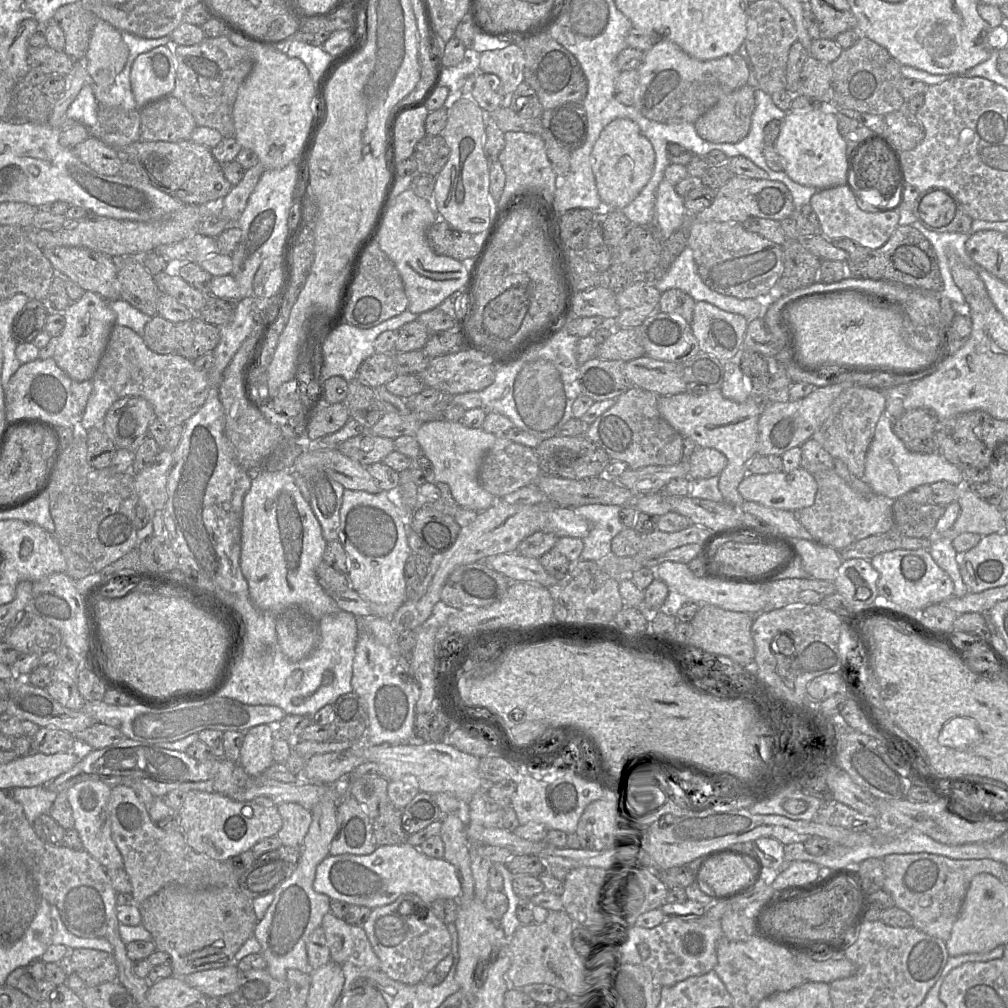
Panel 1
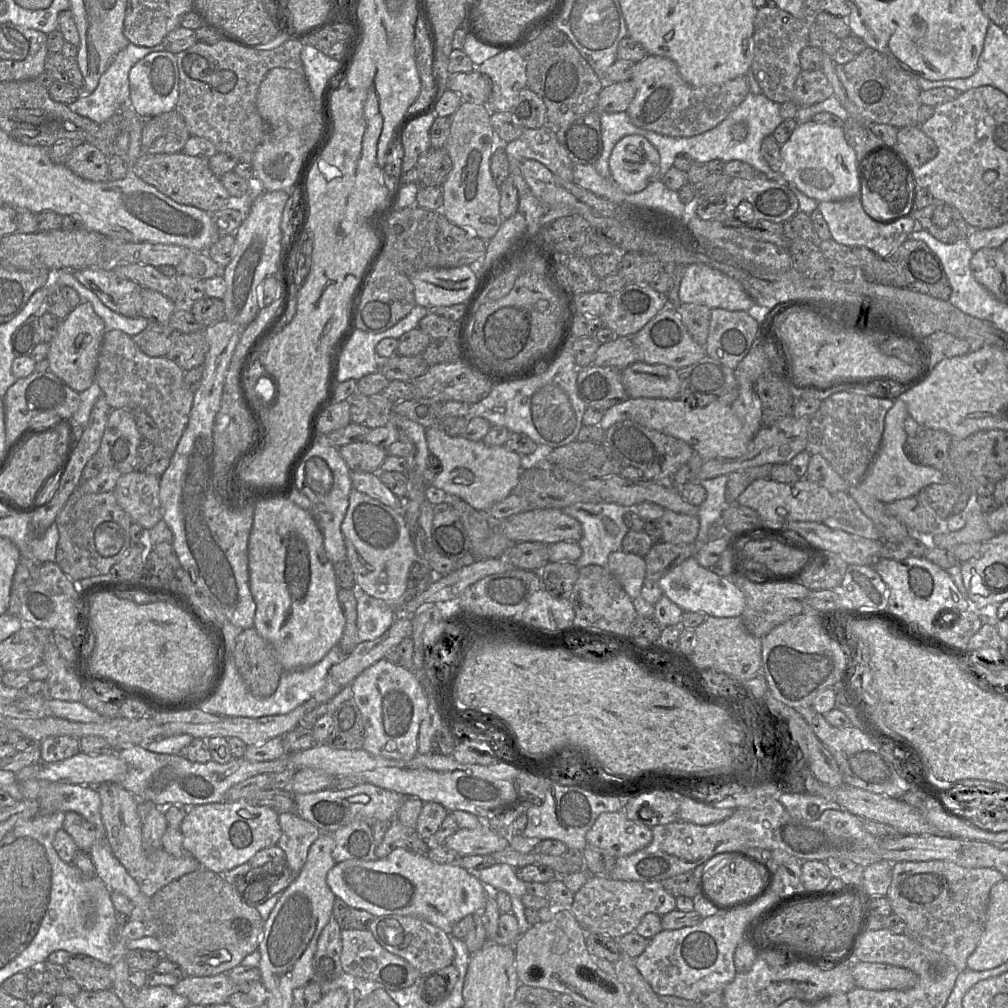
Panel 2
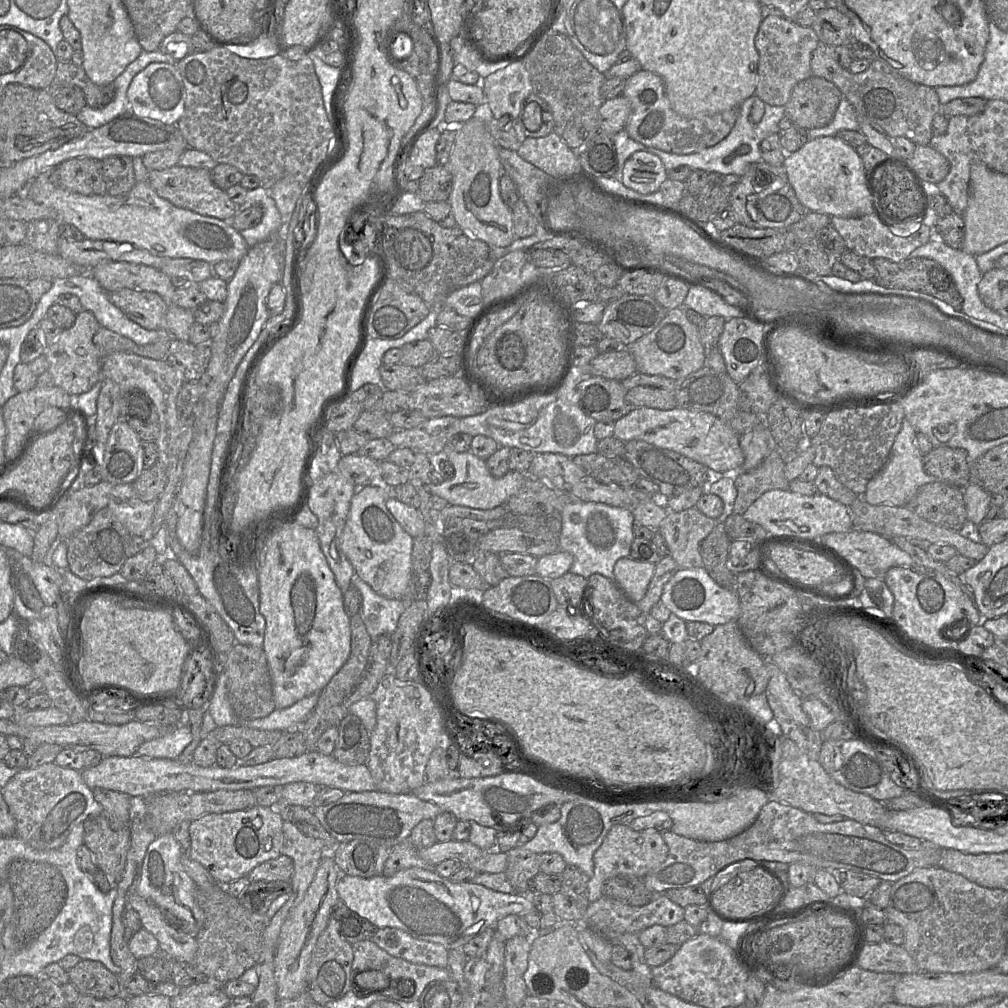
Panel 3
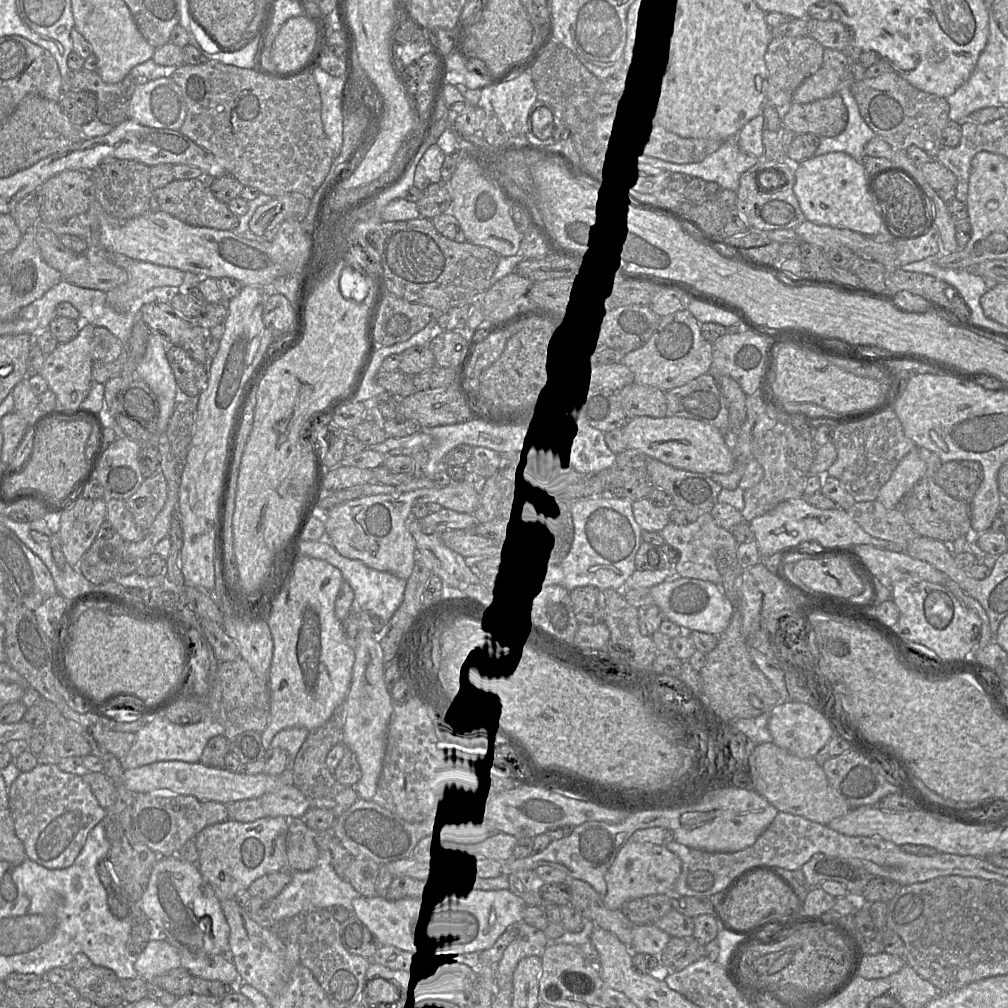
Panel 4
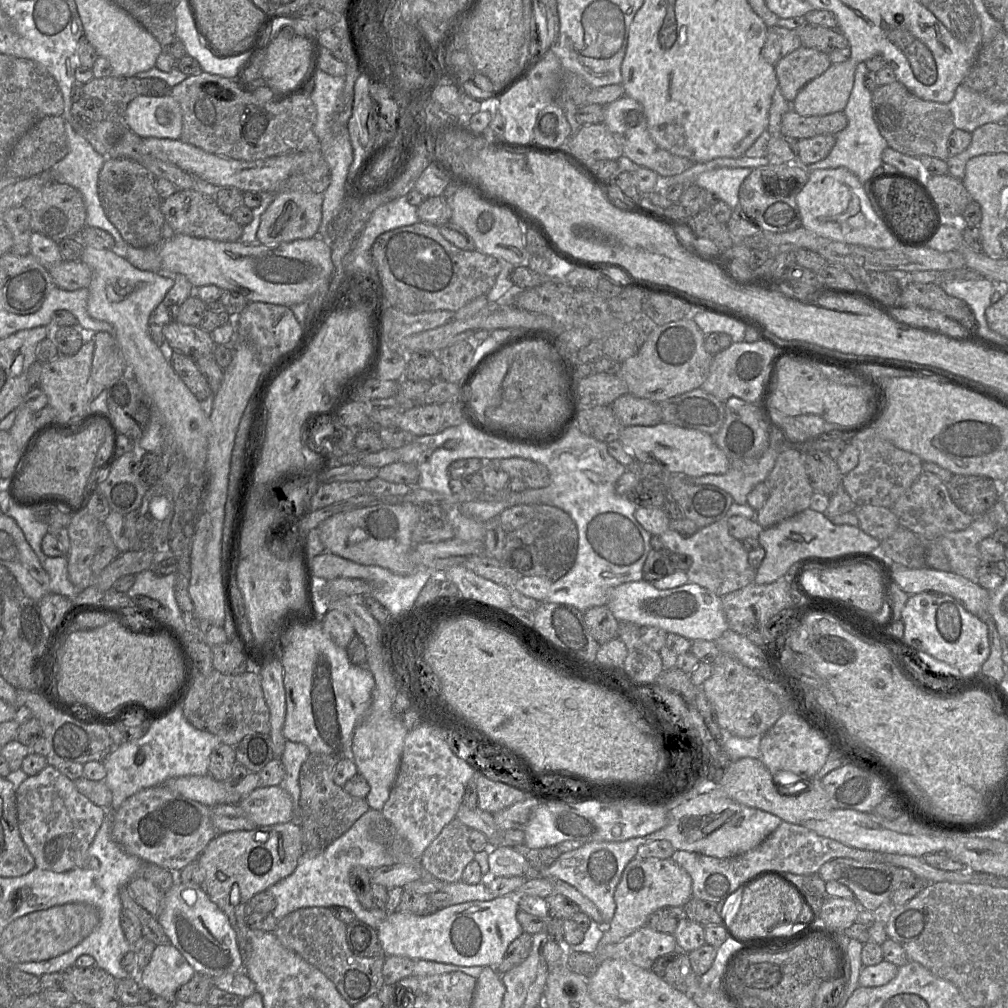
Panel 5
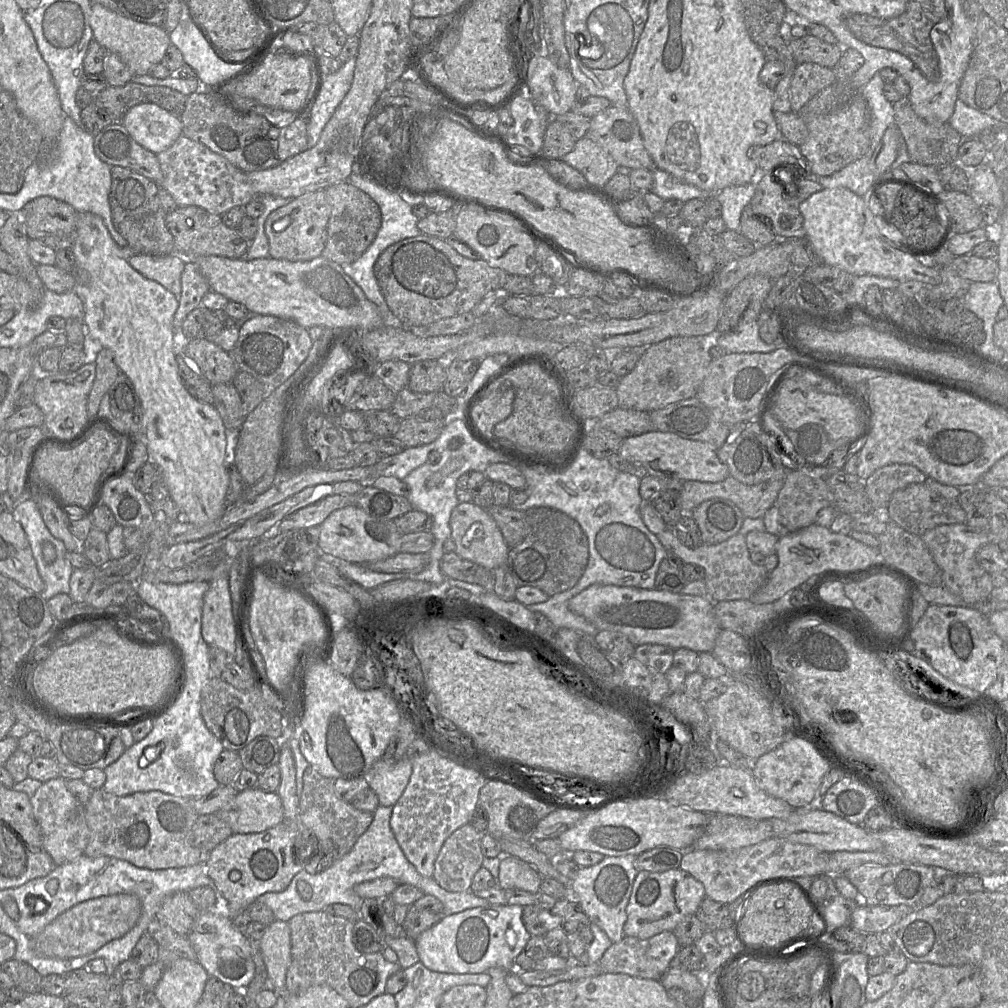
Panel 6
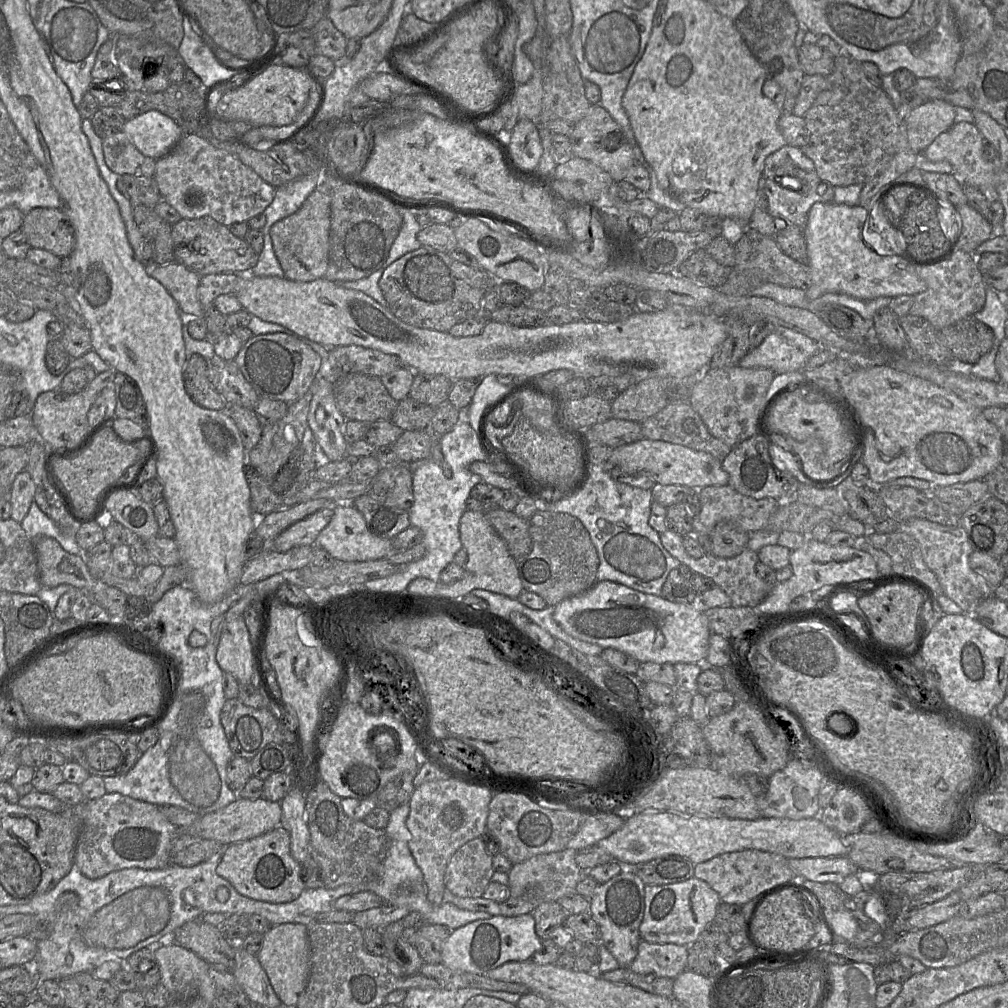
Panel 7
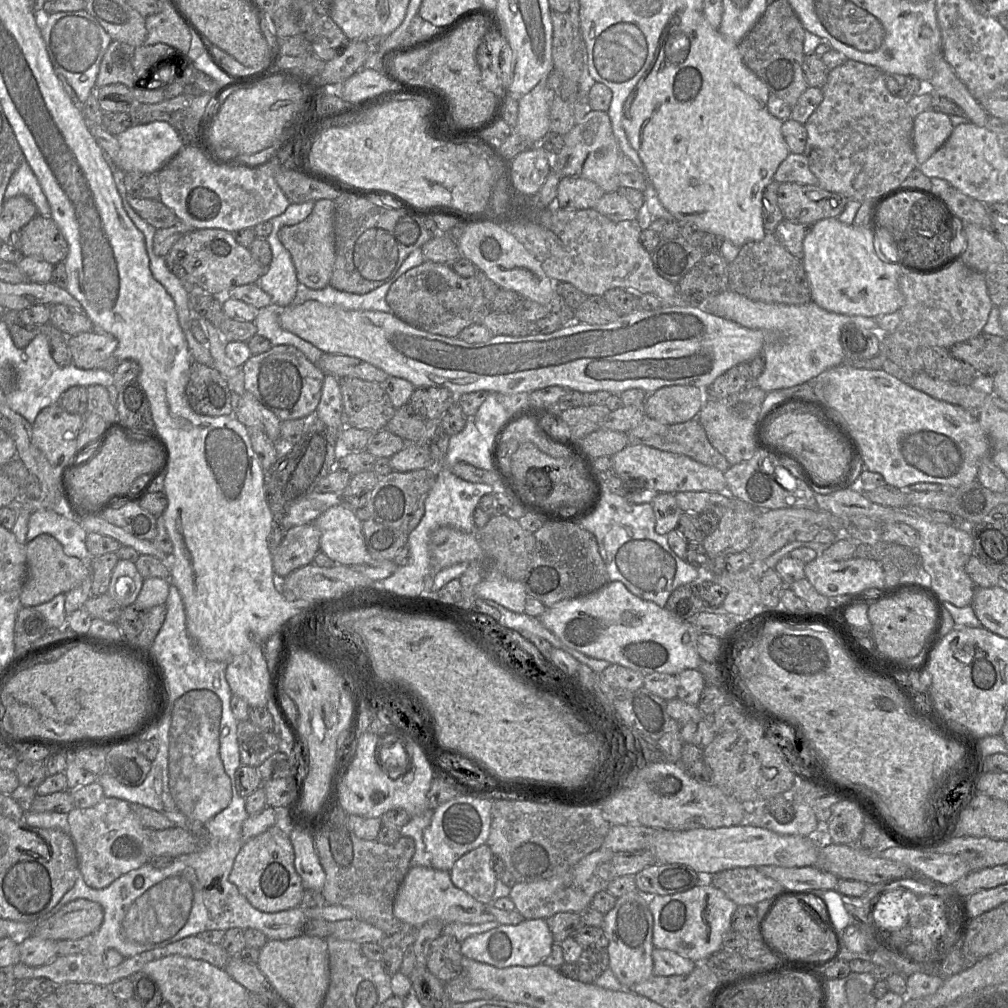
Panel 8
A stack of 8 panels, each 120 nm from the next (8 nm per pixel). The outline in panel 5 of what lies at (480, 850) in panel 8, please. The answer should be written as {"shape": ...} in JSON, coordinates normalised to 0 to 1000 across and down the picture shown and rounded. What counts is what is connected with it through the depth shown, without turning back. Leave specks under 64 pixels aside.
{"shape":[[[450,812],[420,845],[419,861],[440,876],[453,876],[461,860],[470,853],[471,845],[465,838],[466,821]]]}

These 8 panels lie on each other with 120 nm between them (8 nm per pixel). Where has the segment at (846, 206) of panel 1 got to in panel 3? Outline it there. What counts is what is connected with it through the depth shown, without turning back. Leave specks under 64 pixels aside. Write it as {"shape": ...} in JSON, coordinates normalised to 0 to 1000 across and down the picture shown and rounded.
{"shape":[[[869,210],[854,215],[823,214],[823,222],[837,237],[842,248],[862,257],[878,256],[886,260],[893,260],[903,255],[907,248],[918,243],[924,237],[922,211],[910,228],[898,233],[891,233],[882,228]]]}

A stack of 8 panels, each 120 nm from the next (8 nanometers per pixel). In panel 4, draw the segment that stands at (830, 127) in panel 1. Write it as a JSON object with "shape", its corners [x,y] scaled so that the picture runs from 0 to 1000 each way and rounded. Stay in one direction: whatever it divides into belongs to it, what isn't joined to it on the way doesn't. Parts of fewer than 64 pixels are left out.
{"shape":[[[837,151],[807,155],[789,165],[788,191],[800,216],[813,223],[840,226],[859,234],[878,228],[877,219],[860,189],[855,161]]]}

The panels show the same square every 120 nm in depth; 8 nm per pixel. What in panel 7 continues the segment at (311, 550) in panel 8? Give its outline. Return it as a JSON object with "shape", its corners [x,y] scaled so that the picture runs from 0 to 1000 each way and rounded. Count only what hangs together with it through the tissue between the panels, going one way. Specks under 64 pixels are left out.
{"shape":[[[320,504],[290,520],[270,537],[270,545],[284,548],[294,543],[313,541],[316,529],[329,512],[330,505]]]}

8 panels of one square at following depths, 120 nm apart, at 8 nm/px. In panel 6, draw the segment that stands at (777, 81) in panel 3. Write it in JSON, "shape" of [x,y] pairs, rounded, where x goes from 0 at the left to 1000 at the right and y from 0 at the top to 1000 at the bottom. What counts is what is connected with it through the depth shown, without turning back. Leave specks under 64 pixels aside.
{"shape":[[[810,63],[792,63],[787,71],[784,85],[786,110],[794,112],[810,93],[827,81],[828,74],[825,67]]]}

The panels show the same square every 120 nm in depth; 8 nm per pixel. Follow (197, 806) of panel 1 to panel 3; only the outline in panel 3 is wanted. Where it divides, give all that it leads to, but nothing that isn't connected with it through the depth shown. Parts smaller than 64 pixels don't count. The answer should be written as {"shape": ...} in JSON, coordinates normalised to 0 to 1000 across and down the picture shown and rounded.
{"shape":[[[251,799],[241,804],[204,808],[188,815],[188,818],[188,840],[187,844],[183,844],[183,845],[185,845],[190,853],[200,858],[209,867],[209,869],[216,877],[224,879],[230,874],[245,869],[255,858],[263,854],[273,852],[279,848],[278,843],[280,839],[280,829],[281,829],[280,816],[281,816],[281,813],[276,807],[269,804],[267,801],[260,801],[257,799]]]}

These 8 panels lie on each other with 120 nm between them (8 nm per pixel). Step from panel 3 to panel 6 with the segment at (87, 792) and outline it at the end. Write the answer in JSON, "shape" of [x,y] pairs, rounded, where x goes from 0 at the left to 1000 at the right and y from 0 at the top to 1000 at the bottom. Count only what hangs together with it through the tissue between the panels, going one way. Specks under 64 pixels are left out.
{"shape":[[[57,771],[41,778],[30,797],[42,830],[43,839],[55,859],[67,857],[80,848],[88,833],[88,822],[84,813],[84,798],[79,797],[65,782],[64,774]]]}

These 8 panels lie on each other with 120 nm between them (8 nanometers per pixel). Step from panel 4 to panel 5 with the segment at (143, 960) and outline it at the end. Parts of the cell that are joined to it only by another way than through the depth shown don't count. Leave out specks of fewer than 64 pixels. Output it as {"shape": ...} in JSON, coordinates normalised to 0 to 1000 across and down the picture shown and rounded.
{"shape":[[[171,937],[155,938],[148,955],[137,965],[139,978],[146,979],[154,986],[172,996],[175,983],[186,975],[193,966],[193,962]]]}

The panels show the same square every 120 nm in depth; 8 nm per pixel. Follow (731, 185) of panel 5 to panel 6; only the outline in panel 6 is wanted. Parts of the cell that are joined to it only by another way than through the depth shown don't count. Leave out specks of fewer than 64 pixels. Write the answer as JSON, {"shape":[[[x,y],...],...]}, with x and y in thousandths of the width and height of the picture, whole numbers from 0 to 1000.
{"shape":[[[749,182],[723,185],[709,192],[716,204],[716,216],[723,228],[733,229],[738,206],[745,200],[750,189]]]}

